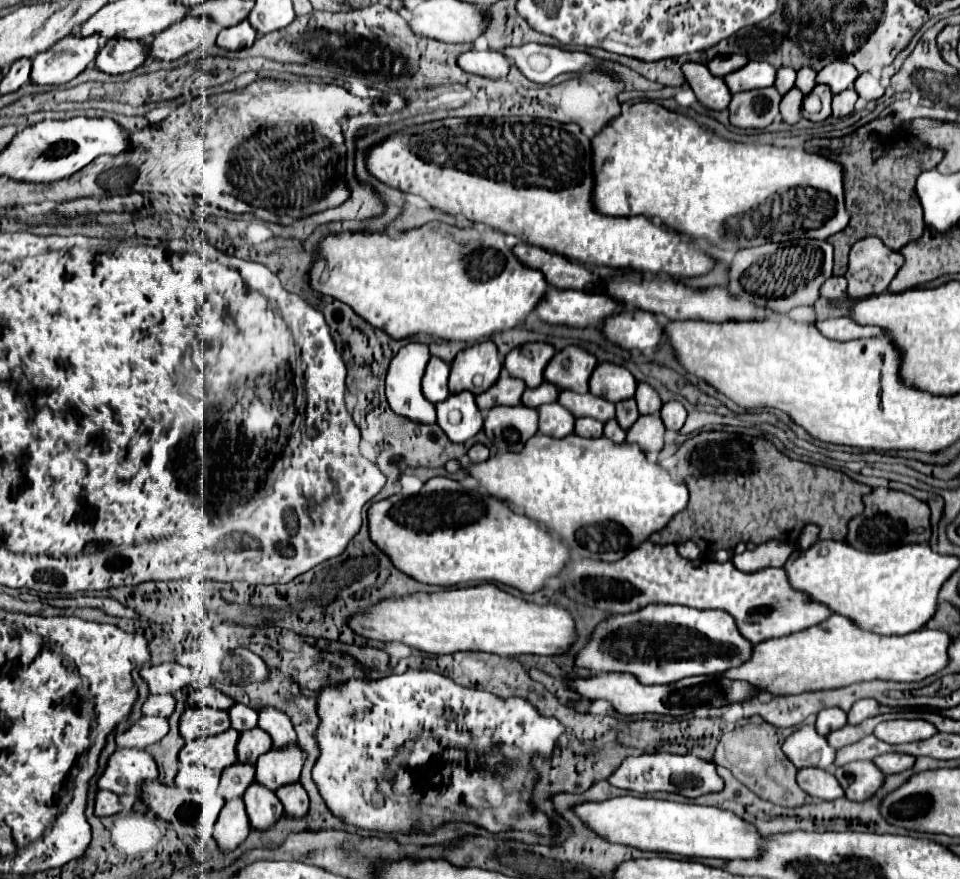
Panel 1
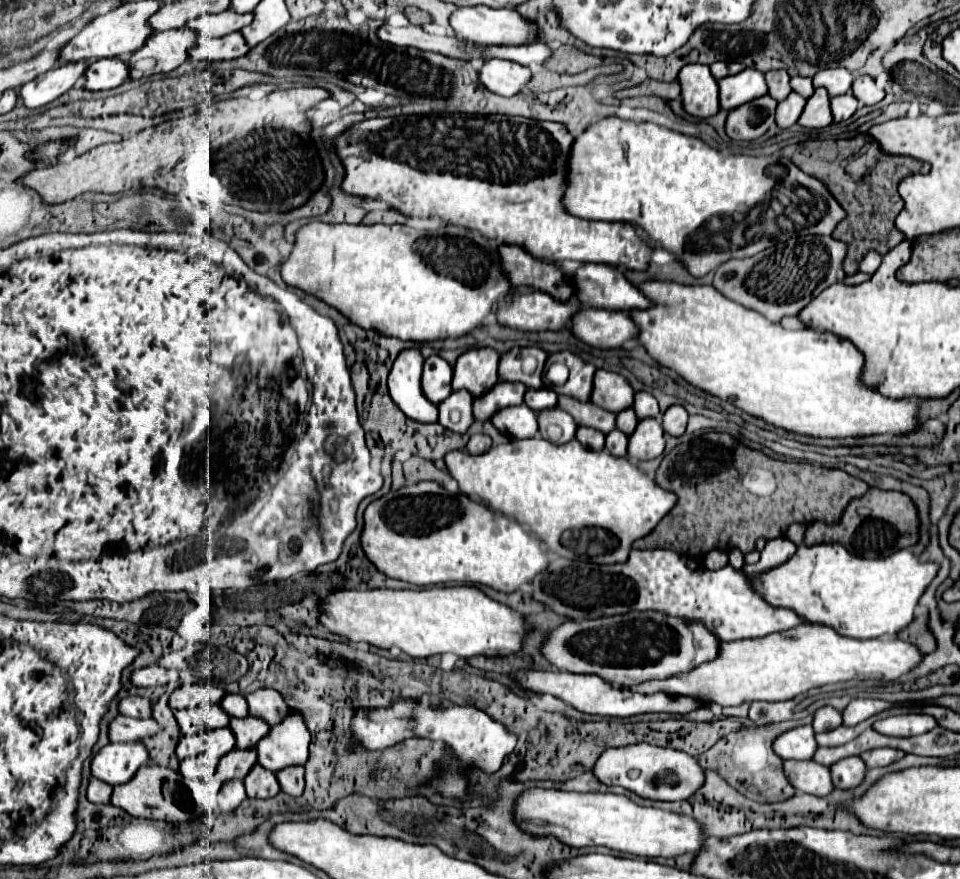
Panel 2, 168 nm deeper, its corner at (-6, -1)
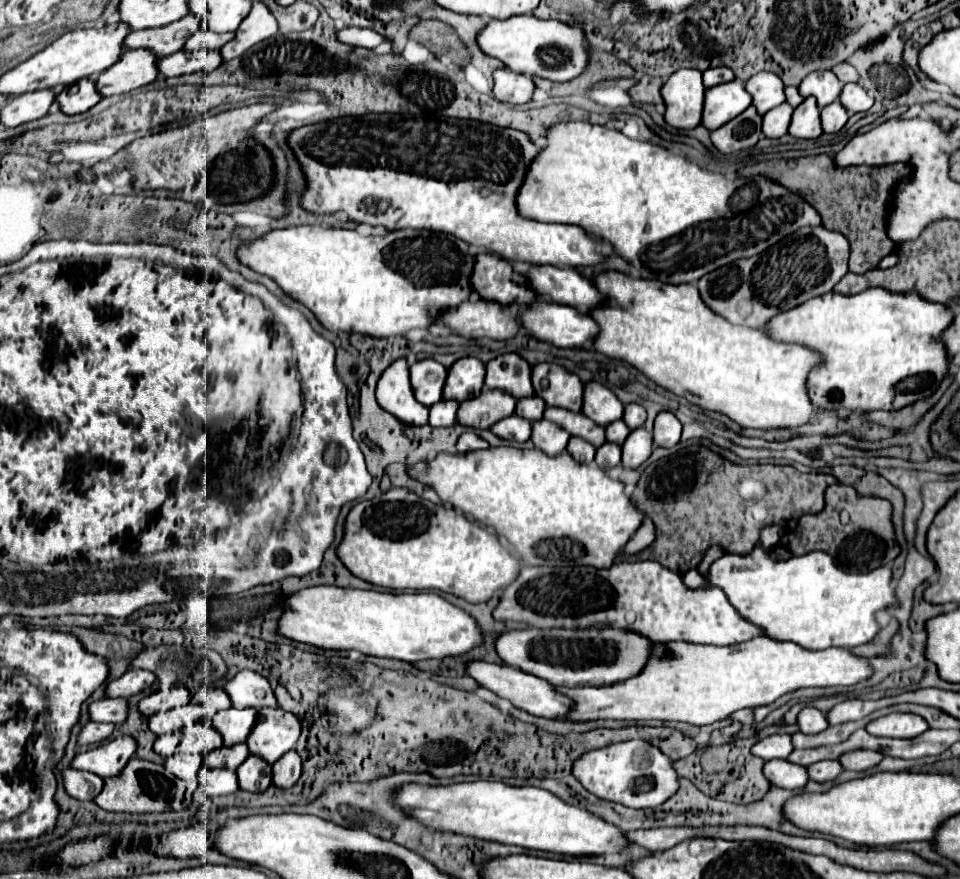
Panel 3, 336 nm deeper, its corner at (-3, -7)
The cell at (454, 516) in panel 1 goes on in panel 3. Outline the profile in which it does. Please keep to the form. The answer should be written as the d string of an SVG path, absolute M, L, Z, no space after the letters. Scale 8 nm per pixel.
M391 488L387 494L383 492L373 500L355 504L347 514L343 540L337 546L337 556L353 576L375 586L393 590L441 590L471 604L487 602L495 590L501 590L519 574L519 560L513 558L501 546L499 538L489 534L485 526L467 520L453 508L423 500L405 488Z

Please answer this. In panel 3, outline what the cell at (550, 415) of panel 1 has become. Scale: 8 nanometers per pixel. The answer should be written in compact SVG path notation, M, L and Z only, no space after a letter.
M537 420L533 424L531 440L547 456L557 456L557 454L565 452L569 438L571 436L563 428L559 428L557 424L553 424L549 420Z

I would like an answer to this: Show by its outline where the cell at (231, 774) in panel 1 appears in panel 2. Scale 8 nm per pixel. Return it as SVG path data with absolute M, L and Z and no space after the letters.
M232 750L220 760L216 778L222 784L230 780L244 780L252 766L256 766L256 762L258 762L256 750Z

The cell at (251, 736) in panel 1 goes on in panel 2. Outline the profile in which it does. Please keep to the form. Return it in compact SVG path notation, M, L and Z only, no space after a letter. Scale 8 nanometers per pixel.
M230 718L230 730L236 736L236 748L250 750L256 748L260 738L268 736L270 726L260 718Z

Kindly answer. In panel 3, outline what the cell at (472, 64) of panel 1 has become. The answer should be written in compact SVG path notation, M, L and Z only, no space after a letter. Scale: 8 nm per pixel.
M499 68L495 70L493 78L495 78L493 94L497 100L507 104L527 104L533 98L535 84L529 76L515 74L509 68Z

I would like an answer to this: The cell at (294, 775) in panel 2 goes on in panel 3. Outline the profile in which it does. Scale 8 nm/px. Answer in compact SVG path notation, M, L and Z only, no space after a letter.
M287 752L287 756L281 756L277 764L273 764L273 784L279 788L293 786L301 776L301 758L299 754Z

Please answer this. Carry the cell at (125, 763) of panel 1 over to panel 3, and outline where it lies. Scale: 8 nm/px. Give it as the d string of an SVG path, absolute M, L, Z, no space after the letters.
M117 736L97 748L91 748L87 752L81 752L73 758L71 766L75 770L87 770L95 772L101 778L111 778L121 774L125 764L131 760L131 756L137 750L137 742L133 736Z

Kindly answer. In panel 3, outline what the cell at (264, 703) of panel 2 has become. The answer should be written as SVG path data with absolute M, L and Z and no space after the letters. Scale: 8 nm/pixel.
M241 670L233 678L227 678L225 692L233 704L233 708L277 708L275 694L265 676L253 670Z

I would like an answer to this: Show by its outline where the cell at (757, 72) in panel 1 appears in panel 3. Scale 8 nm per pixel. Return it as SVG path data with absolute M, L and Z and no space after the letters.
M733 80L727 84L713 86L705 90L705 108L701 114L701 124L707 130L717 130L727 120L739 116L745 108L751 106L751 96L747 94L741 80Z

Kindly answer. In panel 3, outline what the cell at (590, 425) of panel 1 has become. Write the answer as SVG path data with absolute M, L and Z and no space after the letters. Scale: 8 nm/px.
M571 438L567 444L567 452L581 464L591 464L595 458L595 448L581 438Z

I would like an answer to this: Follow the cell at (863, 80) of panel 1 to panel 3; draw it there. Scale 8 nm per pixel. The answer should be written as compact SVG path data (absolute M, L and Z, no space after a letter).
M845 84L841 90L839 102L849 112L849 116L853 116L857 112L865 112L873 106L873 98L859 84Z

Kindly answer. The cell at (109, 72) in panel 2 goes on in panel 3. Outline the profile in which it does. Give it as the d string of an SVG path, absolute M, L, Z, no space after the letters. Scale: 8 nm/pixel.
M85 78L85 80L79 80L71 86L65 86L57 96L55 96L55 102L59 104L59 110L63 114L83 114L87 112L89 108L93 108L97 102L101 100L99 92L95 90L95 82Z

